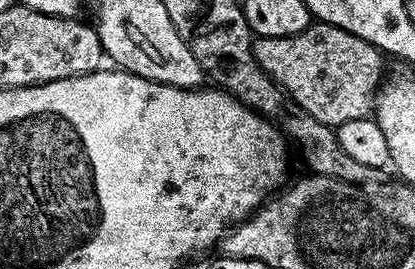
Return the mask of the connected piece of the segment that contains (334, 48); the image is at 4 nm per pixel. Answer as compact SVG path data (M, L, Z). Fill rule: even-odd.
M313 22L306 30L282 38L256 36L252 49L260 69L318 122L339 129L341 124L373 115L376 90L386 75L386 56L370 42L333 24Z

